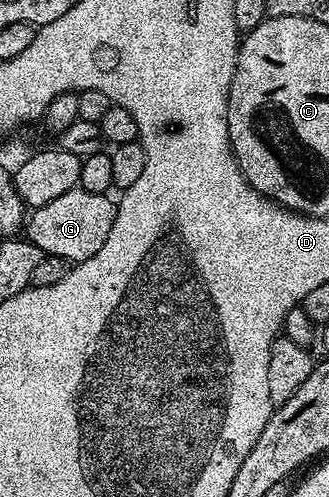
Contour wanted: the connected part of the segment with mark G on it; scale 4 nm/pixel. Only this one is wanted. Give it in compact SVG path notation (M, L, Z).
M81 187L59 195L52 203L44 203L44 207L29 214L24 225L25 240L40 247L44 255L62 257L71 263L87 261L104 247L104 239L108 239L108 231L112 231L116 205L110 199L105 193L84 191Z

